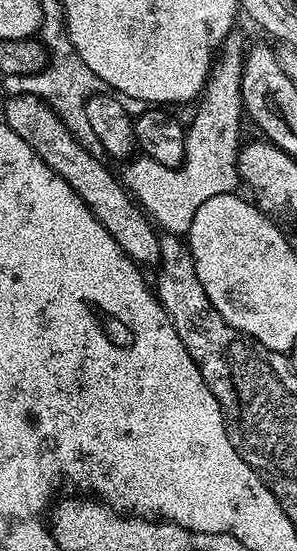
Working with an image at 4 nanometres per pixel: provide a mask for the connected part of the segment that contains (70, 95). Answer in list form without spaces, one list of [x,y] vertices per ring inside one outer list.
[[[66,47],[65,49],[58,48],[56,55],[52,56],[51,54],[49,56],[48,64],[44,69],[38,73],[21,76],[18,83],[21,83],[23,92],[35,95],[36,98],[48,103],[56,114],[64,119],[69,130],[72,131],[83,147],[96,155],[101,152],[101,142],[98,141],[94,129],[91,129],[90,123],[85,119],[85,105],[89,98],[99,90],[100,82],[73,50]]]

